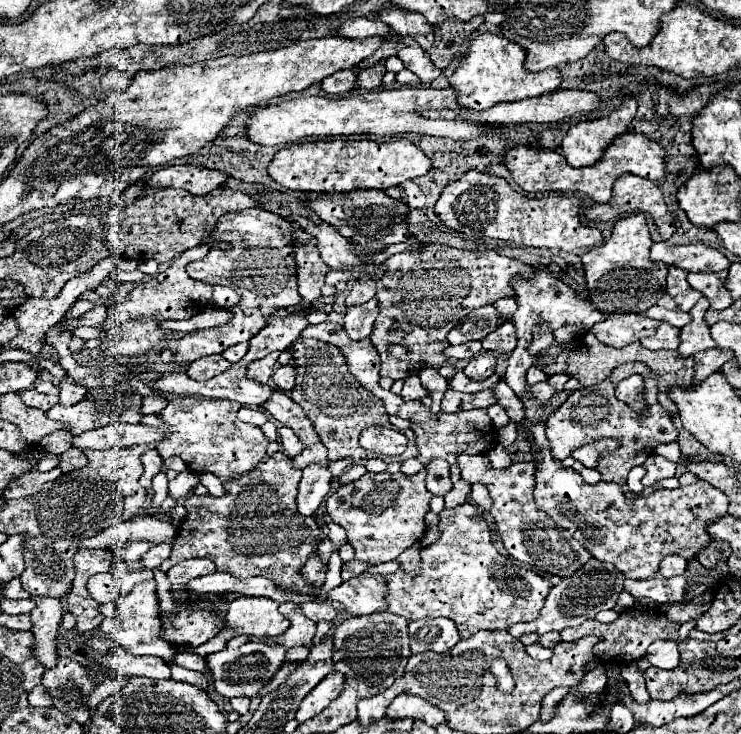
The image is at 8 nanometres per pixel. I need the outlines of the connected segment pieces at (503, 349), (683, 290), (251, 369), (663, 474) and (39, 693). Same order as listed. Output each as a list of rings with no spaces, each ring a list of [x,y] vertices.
[[[506,321],[496,331],[492,331],[488,337],[482,339],[482,347],[498,351],[498,353],[510,353],[516,347],[516,341],[518,339],[514,331],[514,323]]]
[[[668,267],[668,285],[666,285],[666,293],[678,303],[678,307],[682,311],[690,311],[696,301],[702,297],[698,291],[694,291],[688,281],[686,281],[686,271],[678,269],[678,267]]]
[[[274,351],[274,353],[266,355],[264,359],[258,359],[258,361],[250,363],[248,369],[246,369],[246,377],[248,377],[248,379],[254,379],[254,381],[258,381],[258,383],[268,383],[270,377],[274,375],[274,365],[276,365],[278,355],[280,355],[280,353]]]
[[[650,455],[646,461],[644,461],[644,467],[646,467],[646,475],[642,479],[642,485],[648,487],[648,485],[654,485],[662,479],[668,479],[668,477],[674,477],[676,473],[676,463],[670,463],[668,459],[660,457],[660,455]]]
[[[38,685],[38,687],[34,687],[34,689],[30,691],[28,701],[30,701],[32,705],[36,705],[36,707],[50,707],[50,705],[52,705],[52,697],[48,695],[48,691],[46,691],[42,685]]]

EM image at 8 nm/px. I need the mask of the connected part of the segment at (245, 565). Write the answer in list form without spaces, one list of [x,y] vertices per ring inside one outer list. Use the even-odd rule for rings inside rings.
[[[284,451],[266,455],[254,471],[224,483],[226,495],[190,495],[184,501],[186,517],[178,527],[176,541],[172,545],[172,557],[164,563],[164,571],[184,559],[204,557],[210,559],[220,573],[230,573],[238,579],[262,575],[274,579],[286,591],[298,591],[298,595],[312,593],[312,585],[306,583],[298,571],[316,549],[318,523],[314,517],[302,517],[296,509],[296,491],[302,471],[292,467],[292,461]]]

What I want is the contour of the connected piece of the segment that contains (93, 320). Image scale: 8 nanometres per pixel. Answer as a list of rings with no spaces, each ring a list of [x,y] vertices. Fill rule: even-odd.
[[[96,305],[94,309],[90,309],[88,313],[84,313],[80,318],[72,319],[72,321],[66,321],[66,323],[64,323],[64,327],[66,327],[66,329],[70,329],[70,331],[80,326],[100,327],[100,325],[106,321],[106,317],[108,317],[106,307]]]

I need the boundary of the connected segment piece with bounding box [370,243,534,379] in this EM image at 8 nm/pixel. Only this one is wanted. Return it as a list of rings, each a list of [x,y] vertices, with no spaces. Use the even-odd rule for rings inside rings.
[[[438,243],[428,245],[426,249],[422,249],[422,253],[420,251],[404,251],[404,253],[392,255],[388,261],[384,261],[382,269],[384,269],[382,277],[370,277],[376,283],[376,299],[380,305],[380,313],[374,323],[370,341],[374,343],[374,347],[380,353],[380,361],[382,361],[380,375],[392,377],[392,379],[406,379],[412,373],[418,373],[420,369],[426,369],[426,367],[442,367],[442,363],[446,361],[446,357],[442,355],[442,349],[448,347],[448,341],[446,341],[448,331],[470,311],[490,305],[502,297],[514,295],[514,289],[510,287],[510,279],[514,275],[530,277],[534,273],[534,269],[530,265],[516,261],[516,259],[502,257],[494,251],[460,251],[460,249],[454,249],[448,245],[438,245]],[[388,343],[398,343],[398,345],[408,347],[412,351],[410,359],[408,361],[394,359],[386,349]]]

